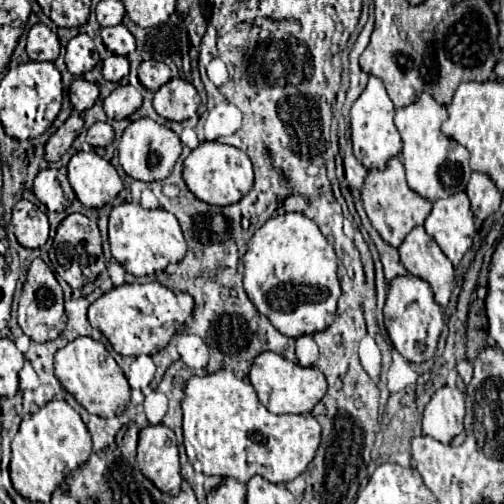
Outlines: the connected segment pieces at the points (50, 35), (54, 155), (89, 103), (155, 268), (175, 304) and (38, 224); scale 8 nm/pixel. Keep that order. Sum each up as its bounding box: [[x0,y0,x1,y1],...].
[[26,24,60,62],[44,114,84,162],[68,78,98,112],[110,202,186,276],[88,282,194,356],[12,200,48,248]]

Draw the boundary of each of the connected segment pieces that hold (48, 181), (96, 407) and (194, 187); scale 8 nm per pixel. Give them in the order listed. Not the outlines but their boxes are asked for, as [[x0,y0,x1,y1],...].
[[34,168,76,212],[54,336,130,418],[184,142,254,206]]

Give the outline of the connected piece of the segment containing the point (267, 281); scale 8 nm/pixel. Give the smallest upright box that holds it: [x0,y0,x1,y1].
[244,214,340,338]

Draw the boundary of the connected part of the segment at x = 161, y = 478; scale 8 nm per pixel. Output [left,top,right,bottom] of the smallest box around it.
[138,426,182,496]

